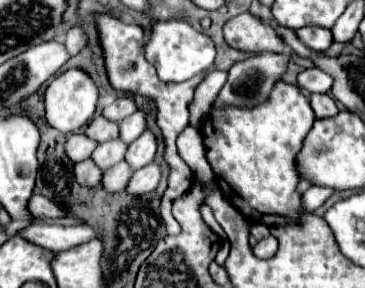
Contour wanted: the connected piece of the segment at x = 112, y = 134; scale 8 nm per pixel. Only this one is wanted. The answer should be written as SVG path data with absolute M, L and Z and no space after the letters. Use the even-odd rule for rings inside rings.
M98 116L98 118L94 118L94 120L86 126L86 132L84 132L84 134L86 134L86 136L92 136L92 140L96 140L96 142L114 140L114 138L118 138L118 124L110 122L110 120L102 118L102 116Z

